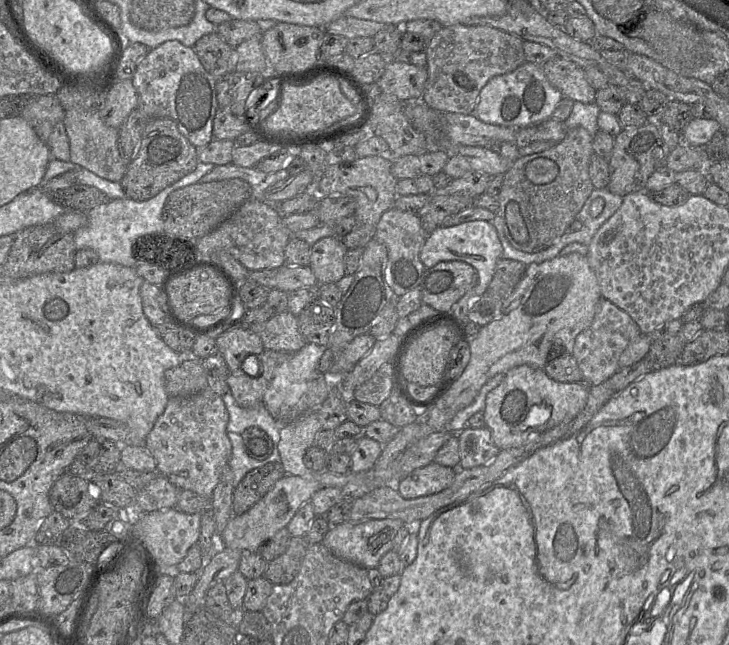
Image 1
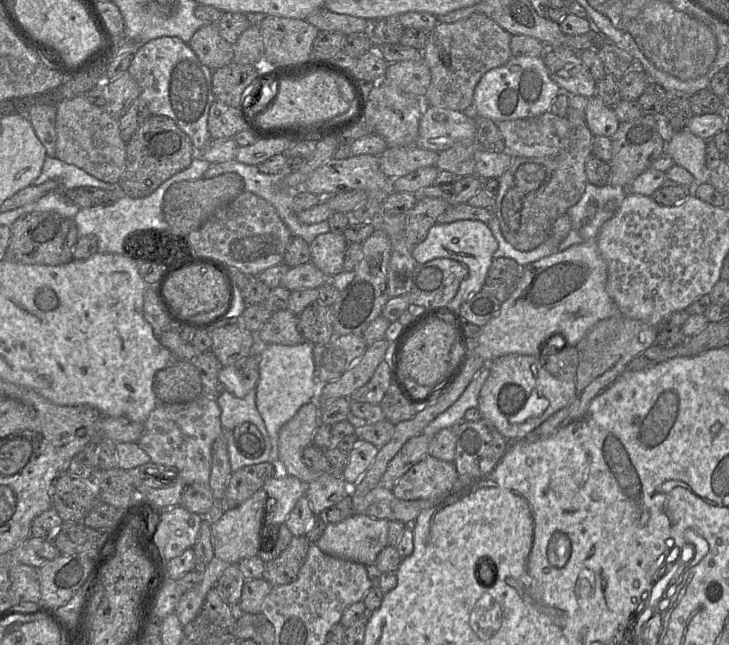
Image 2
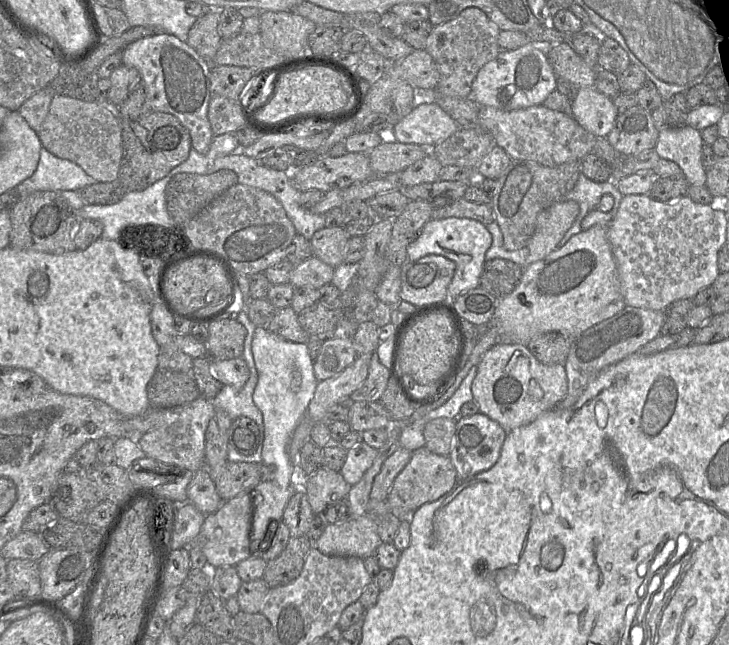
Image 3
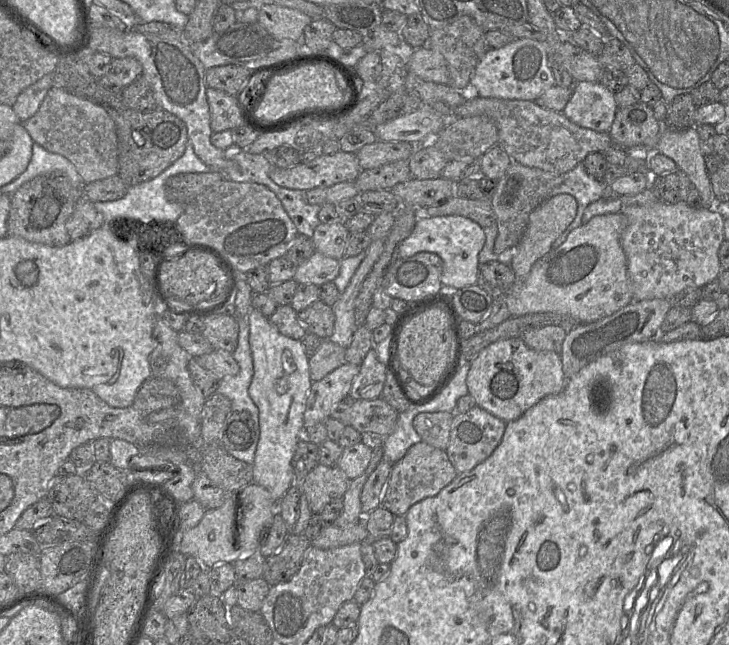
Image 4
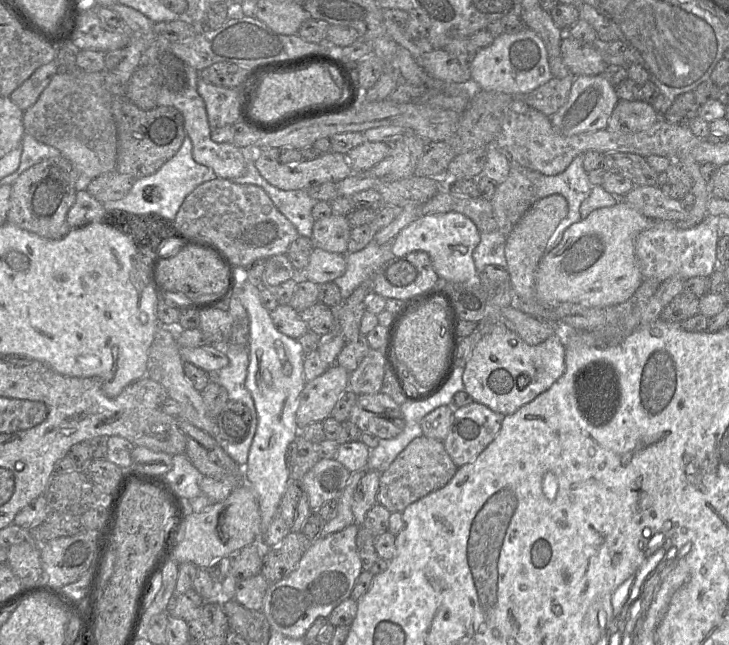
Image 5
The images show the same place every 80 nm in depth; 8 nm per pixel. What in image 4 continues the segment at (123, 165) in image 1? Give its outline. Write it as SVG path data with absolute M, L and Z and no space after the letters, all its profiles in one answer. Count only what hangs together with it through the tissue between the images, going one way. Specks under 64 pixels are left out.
M51 87L36 114L22 124L35 143L67 158L85 184L118 174L116 127L101 105Z

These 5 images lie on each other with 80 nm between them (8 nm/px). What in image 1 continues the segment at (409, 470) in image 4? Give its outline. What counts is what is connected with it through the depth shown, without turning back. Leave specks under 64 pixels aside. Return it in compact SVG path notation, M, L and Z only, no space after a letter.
M436 463L417 468L403 478L397 486L398 493L405 499L415 499L439 493L453 482L456 469Z

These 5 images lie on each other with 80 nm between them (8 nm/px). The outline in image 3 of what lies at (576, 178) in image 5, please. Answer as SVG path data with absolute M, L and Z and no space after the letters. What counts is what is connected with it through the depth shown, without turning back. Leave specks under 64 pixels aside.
M581 172L575 187L564 196L564 200L574 200L579 204L579 214L571 228L558 243L558 248L564 246L572 236L582 231L581 224L583 219L589 212L598 209L604 195L613 196L615 201L622 201L623 199L623 195L617 188L616 182L612 180L595 182Z

